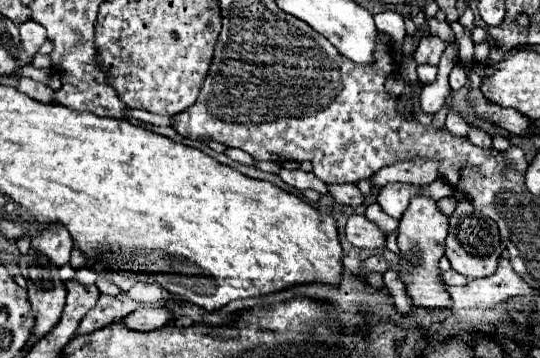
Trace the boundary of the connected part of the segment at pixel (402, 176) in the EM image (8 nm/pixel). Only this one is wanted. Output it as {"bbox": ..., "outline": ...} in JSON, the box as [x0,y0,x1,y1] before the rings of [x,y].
{"bbox":[370,159,438,189],"outline":[[[416,159],[416,161],[400,161],[390,167],[382,167],[378,173],[372,175],[370,183],[374,189],[382,189],[388,183],[414,183],[414,185],[428,185],[438,179],[438,163],[432,159]]]}

